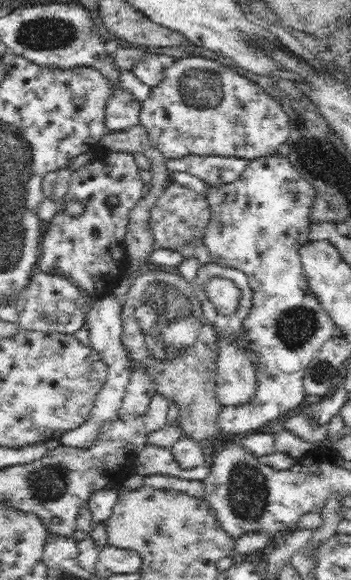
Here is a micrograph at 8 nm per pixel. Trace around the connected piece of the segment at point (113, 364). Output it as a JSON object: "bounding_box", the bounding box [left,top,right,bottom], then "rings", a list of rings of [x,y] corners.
{"bounding_box":[59,293,133,449],"rings":[[[113,293],[103,294],[92,298],[92,307],[86,315],[85,326],[89,331],[89,341],[91,342],[92,349],[102,359],[103,364],[107,367],[107,375],[105,383],[96,395],[94,407],[89,415],[89,418],[83,425],[67,431],[65,435],[61,436],[59,440],[63,446],[74,448],[91,449],[97,440],[103,427],[107,423],[111,423],[122,407],[122,402],[126,392],[126,387],[129,386],[133,369],[129,356],[125,352],[125,348],[121,346],[121,333],[122,333],[122,304],[120,299],[116,298]]]}

